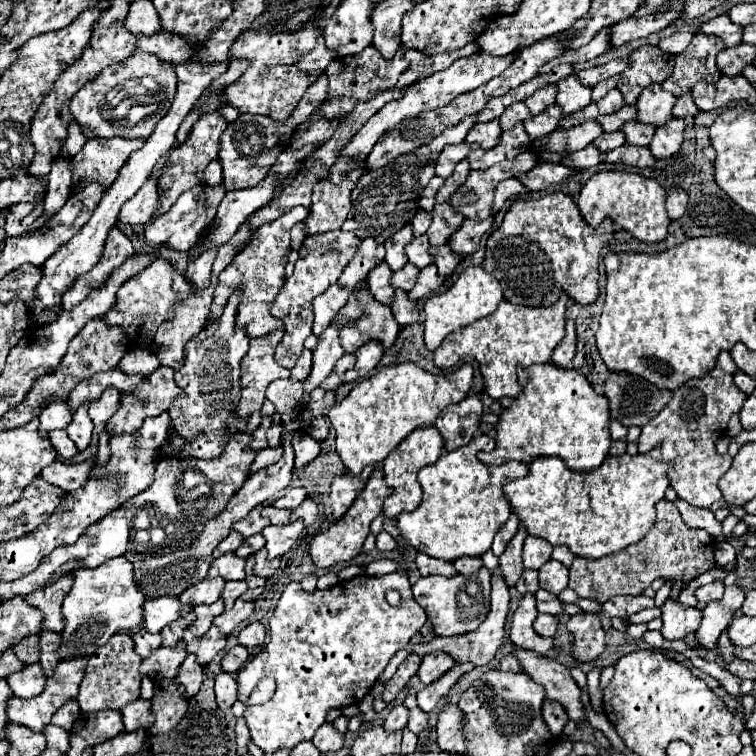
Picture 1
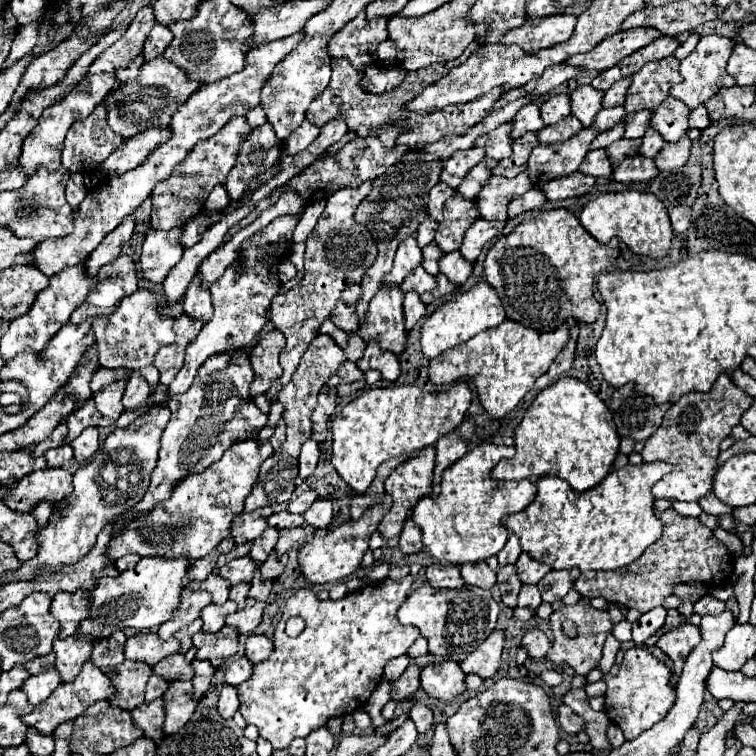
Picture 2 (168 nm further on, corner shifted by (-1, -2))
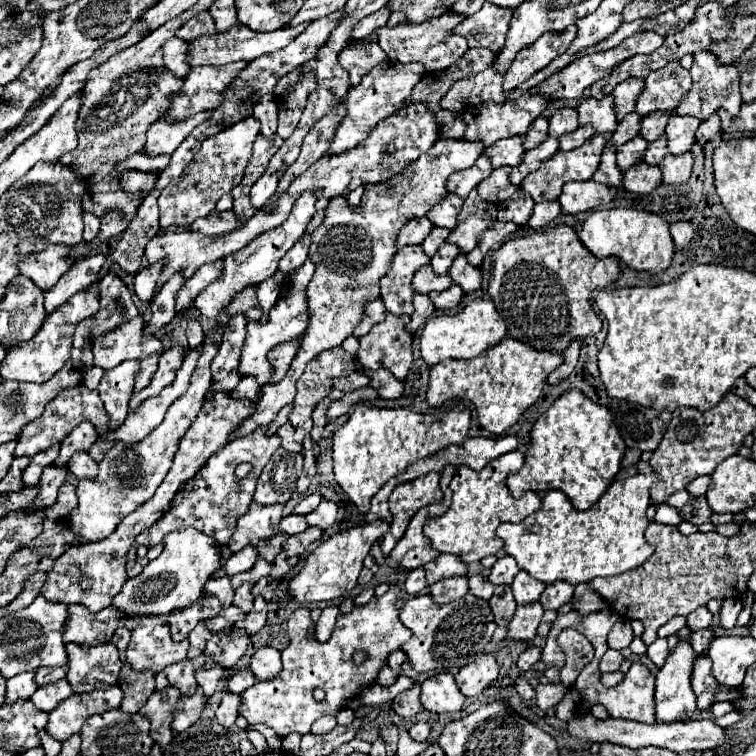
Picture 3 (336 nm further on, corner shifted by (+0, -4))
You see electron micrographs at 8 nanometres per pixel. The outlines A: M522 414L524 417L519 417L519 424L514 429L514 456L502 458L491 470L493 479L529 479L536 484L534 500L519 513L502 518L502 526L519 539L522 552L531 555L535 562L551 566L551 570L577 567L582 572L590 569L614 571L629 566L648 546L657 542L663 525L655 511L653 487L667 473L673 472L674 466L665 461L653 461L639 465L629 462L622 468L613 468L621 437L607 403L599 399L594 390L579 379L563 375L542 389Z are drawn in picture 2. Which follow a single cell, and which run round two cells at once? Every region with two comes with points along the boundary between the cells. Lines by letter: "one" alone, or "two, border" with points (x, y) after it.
A: two, border (612, 467), (594, 486), (581, 491), (575, 490), (555, 474), (542, 475), (534, 481)

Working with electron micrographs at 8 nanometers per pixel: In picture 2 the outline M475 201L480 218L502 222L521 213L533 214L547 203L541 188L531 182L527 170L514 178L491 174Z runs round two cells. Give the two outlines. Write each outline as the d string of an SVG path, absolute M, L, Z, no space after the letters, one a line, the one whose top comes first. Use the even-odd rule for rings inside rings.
M527 170L522 171L514 178L491 174L488 182L482 186L478 196L475 197L480 218L506 222L510 199L523 195L532 188L534 188L534 183L531 182Z
M534 186L534 188L526 191L525 194L517 195L510 199L507 206L507 216L508 218L516 217L516 215L518 216L525 212L533 214L542 210L545 203L547 203L547 199L543 191L541 191L541 188Z

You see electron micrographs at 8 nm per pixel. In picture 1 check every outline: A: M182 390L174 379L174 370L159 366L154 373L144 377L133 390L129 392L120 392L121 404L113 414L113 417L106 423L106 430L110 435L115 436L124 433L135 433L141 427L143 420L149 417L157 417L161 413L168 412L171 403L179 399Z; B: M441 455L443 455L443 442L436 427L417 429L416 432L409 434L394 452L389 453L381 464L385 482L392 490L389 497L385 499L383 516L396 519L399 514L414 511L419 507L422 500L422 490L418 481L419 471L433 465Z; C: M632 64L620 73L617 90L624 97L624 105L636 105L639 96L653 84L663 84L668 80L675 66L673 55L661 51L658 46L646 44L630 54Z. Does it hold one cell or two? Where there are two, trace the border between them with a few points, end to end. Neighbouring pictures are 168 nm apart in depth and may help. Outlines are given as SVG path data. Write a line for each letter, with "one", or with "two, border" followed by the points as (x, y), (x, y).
A: one
B: one
C: one

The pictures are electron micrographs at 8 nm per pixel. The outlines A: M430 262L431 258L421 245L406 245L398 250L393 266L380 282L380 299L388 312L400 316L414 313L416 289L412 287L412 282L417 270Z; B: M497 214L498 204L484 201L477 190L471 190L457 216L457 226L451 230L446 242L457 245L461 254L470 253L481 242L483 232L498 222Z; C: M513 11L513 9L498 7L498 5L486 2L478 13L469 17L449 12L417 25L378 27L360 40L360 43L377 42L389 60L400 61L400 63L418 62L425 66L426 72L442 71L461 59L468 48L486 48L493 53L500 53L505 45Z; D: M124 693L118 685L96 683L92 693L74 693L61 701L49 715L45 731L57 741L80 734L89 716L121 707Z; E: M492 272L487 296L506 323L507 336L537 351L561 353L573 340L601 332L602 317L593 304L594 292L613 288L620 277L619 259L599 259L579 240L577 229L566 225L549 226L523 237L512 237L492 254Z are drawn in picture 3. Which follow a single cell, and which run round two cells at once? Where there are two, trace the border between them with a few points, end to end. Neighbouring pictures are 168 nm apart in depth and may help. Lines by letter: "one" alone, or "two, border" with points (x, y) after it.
A: one
B: one
C: two, border (466, 18), (459, 22), (451, 31), (463, 37), (468, 47)
D: one
E: one

